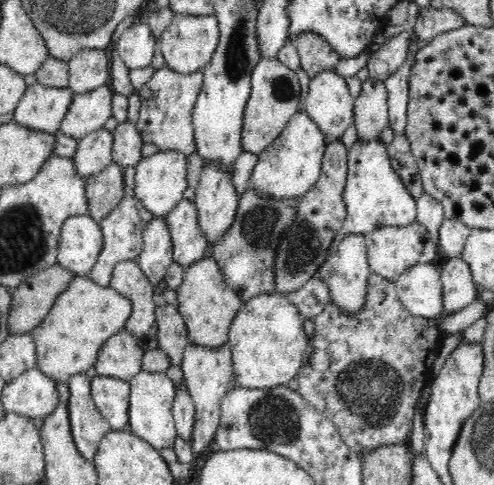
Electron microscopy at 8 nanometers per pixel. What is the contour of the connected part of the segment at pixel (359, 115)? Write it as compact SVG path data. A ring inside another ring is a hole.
M370 78L362 82L362 90L354 102L354 126L360 140L378 139L380 132L389 126L388 99L385 84Z

